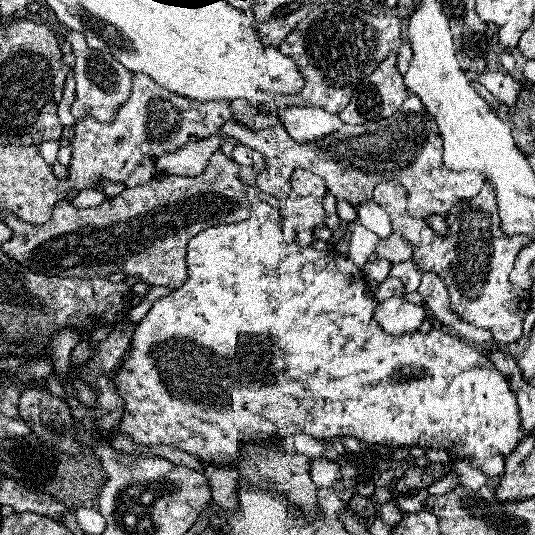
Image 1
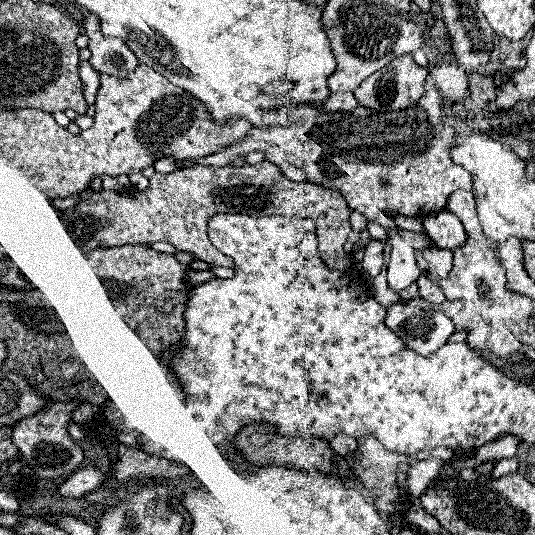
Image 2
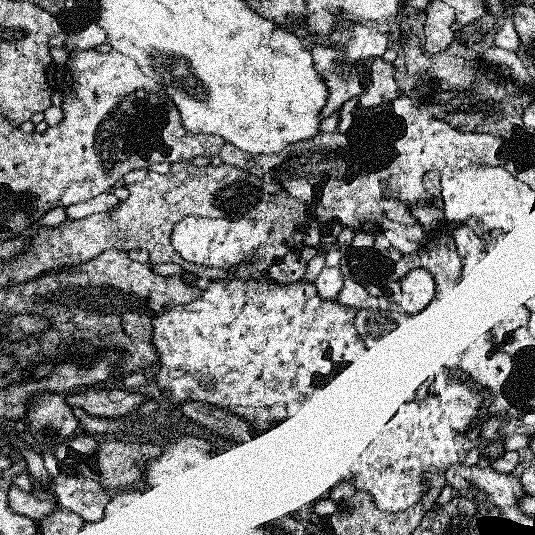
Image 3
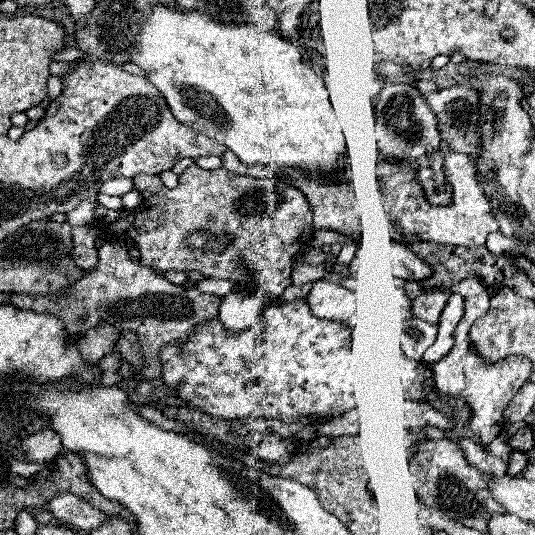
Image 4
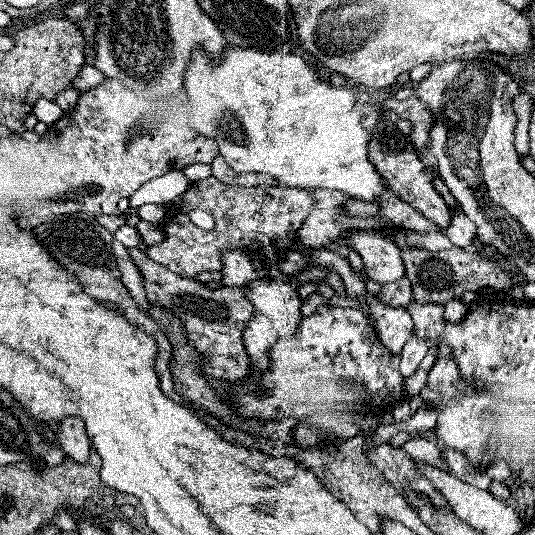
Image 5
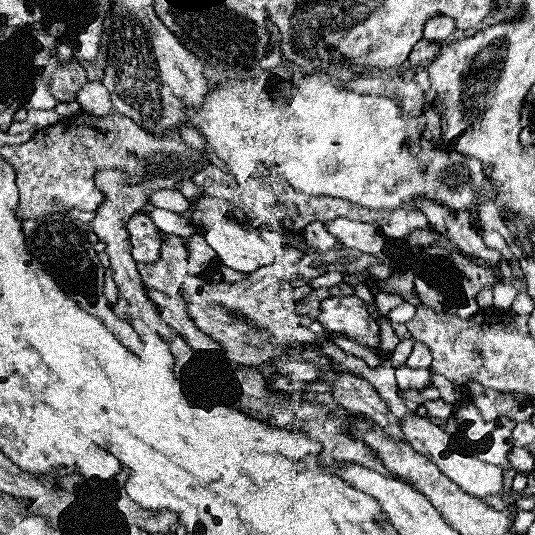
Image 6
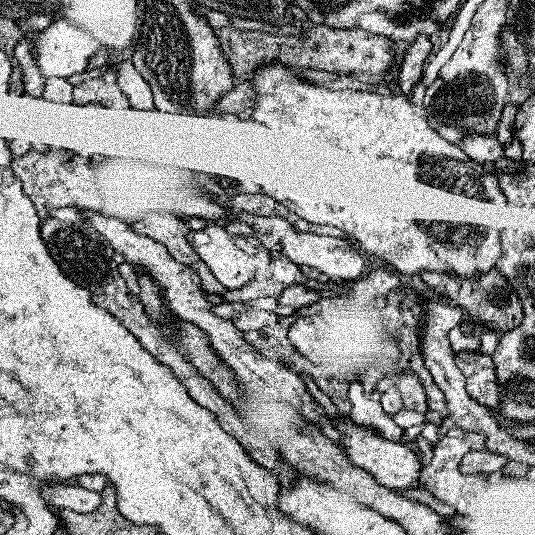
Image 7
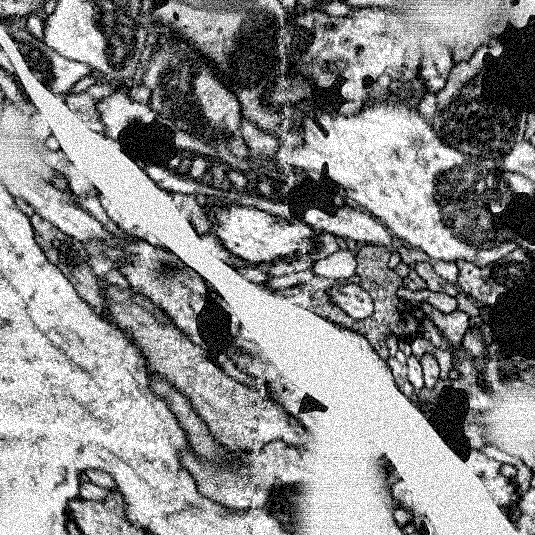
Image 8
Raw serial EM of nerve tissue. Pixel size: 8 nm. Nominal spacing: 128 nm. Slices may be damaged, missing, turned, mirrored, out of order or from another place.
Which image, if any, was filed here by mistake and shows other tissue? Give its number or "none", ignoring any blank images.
none

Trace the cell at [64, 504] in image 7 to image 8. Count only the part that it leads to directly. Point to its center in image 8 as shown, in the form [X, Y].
[90, 491]

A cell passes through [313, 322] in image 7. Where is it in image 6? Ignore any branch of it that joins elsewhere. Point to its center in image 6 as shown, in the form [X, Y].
[348, 317]

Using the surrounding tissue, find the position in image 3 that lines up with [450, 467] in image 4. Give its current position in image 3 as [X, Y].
[454, 506]

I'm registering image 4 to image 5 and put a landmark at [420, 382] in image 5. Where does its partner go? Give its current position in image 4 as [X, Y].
[426, 371]

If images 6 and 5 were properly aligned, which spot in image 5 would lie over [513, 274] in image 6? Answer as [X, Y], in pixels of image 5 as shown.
[507, 274]

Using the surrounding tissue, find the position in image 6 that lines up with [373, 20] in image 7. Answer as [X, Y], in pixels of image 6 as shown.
[384, 21]

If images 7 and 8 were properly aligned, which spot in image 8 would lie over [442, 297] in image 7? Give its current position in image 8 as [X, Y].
[455, 272]

